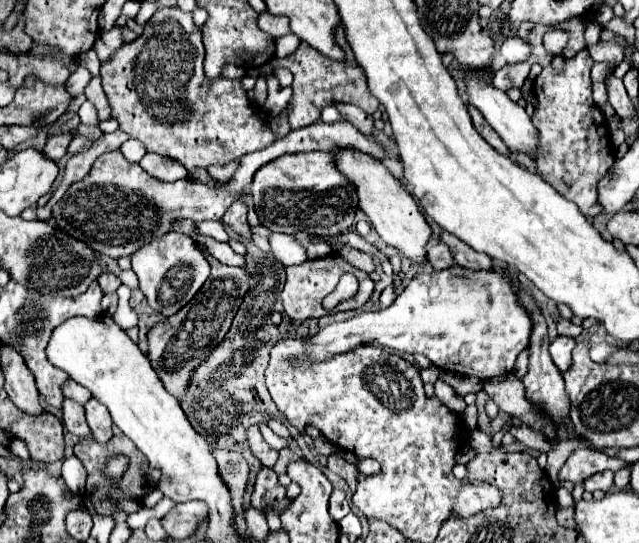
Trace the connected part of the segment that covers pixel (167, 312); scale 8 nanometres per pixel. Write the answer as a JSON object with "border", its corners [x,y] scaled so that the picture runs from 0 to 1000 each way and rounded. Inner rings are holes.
{"border":[[[266,425],[260,429],[260,436],[247,436],[247,444],[238,444],[235,451],[225,451],[222,459],[216,459],[216,466],[207,470],[207,495],[210,503],[216,506],[216,517],[219,517],[219,536],[225,540],[225,547],[232,551],[232,562],[254,576],[257,584],[266,584],[272,580],[275,573],[282,573],[304,543],[307,536],[322,521],[322,514],[329,510],[329,484],[322,481],[322,462],[310,455],[307,444],[300,444],[300,436],[288,433],[288,429],[275,429],[275,425]],[[272,488],[300,488],[304,492],[304,503],[300,503],[300,514],[297,514],[297,529],[288,532],[288,536],[275,536],[266,554],[250,554],[250,525],[260,510],[260,499]]]}

